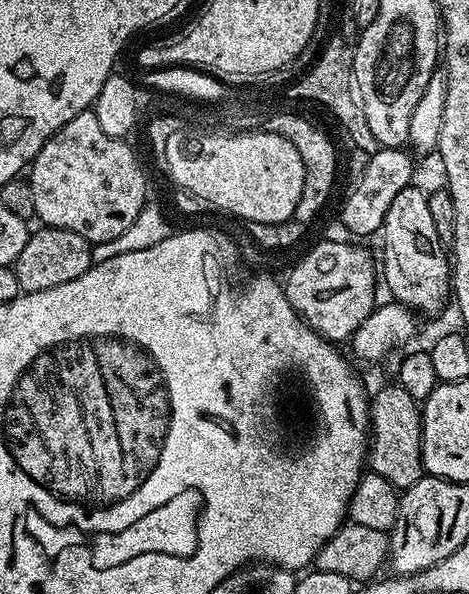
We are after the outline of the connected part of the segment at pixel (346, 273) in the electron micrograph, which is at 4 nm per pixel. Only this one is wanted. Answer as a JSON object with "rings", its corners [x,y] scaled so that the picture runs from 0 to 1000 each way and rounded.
{"rings":[[[687,404],[606,470],[610,500],[644,540],[706,576],[744,574],[776,535],[793,530],[802,438],[780,418],[729,404]]]}

